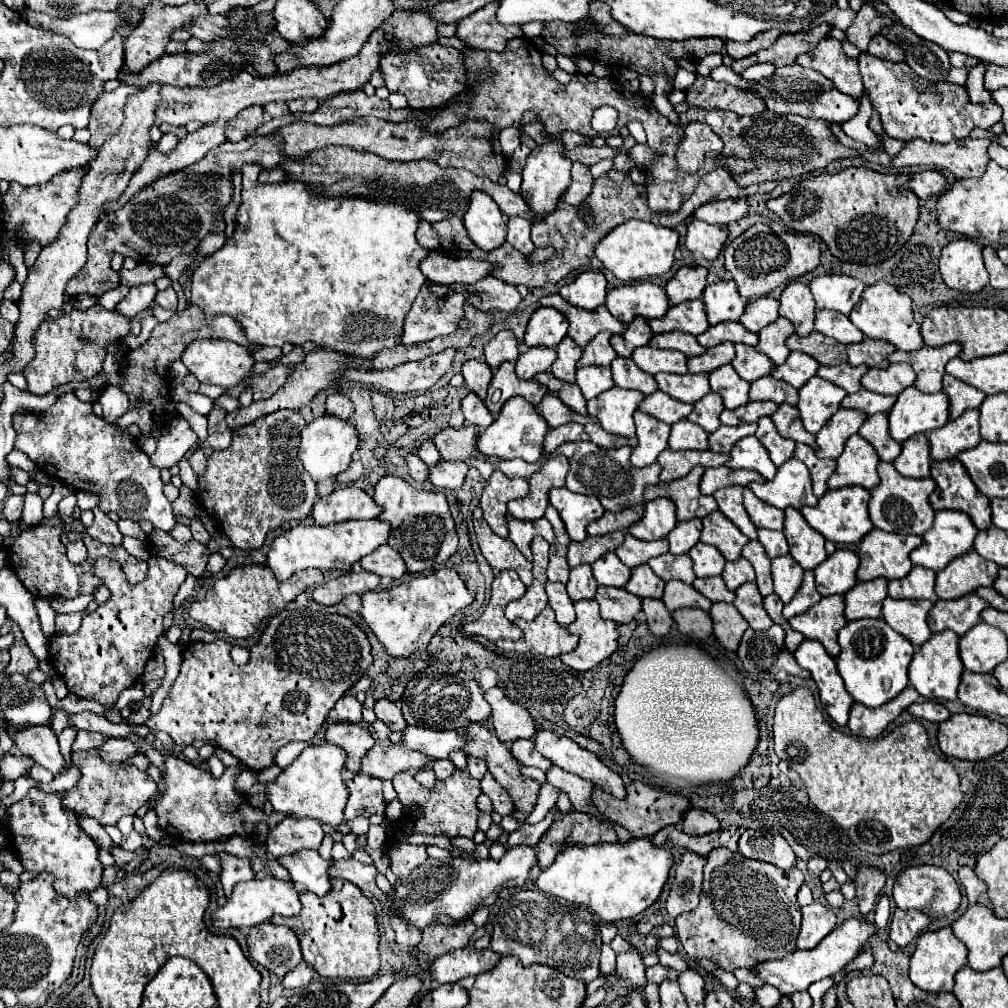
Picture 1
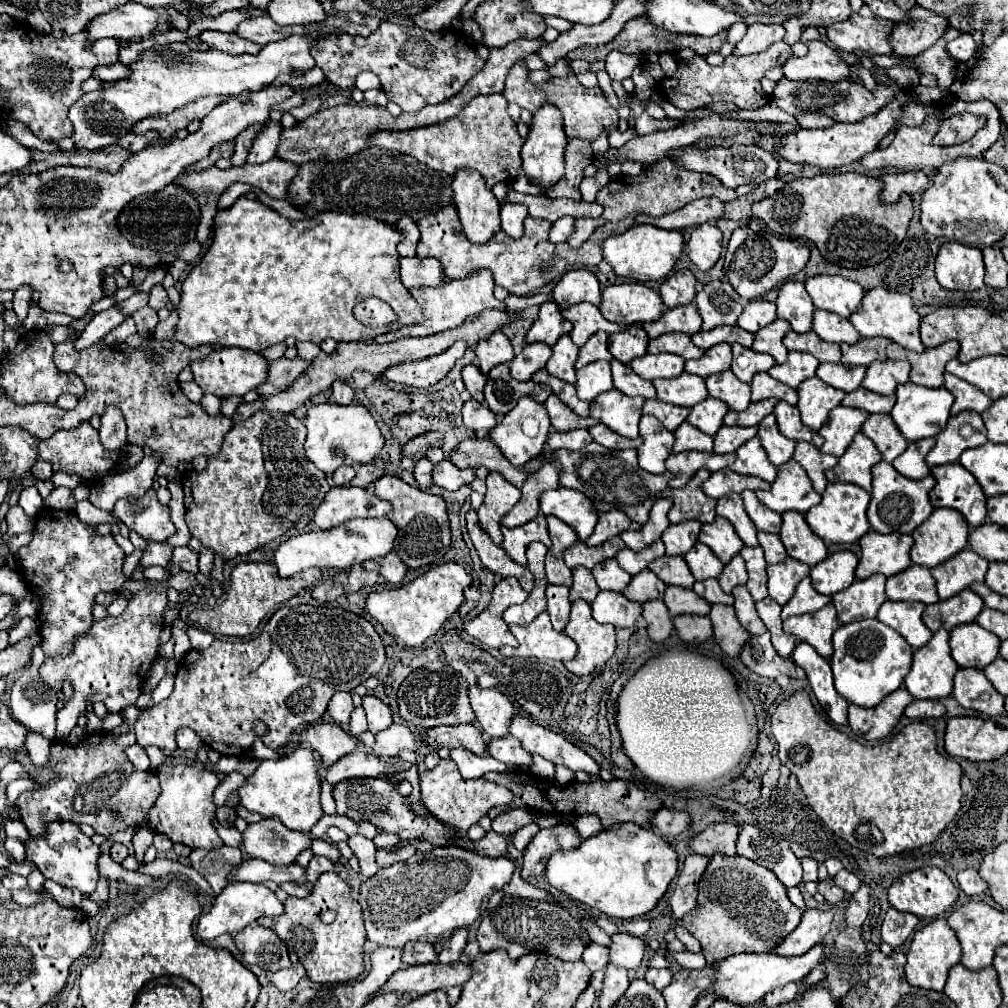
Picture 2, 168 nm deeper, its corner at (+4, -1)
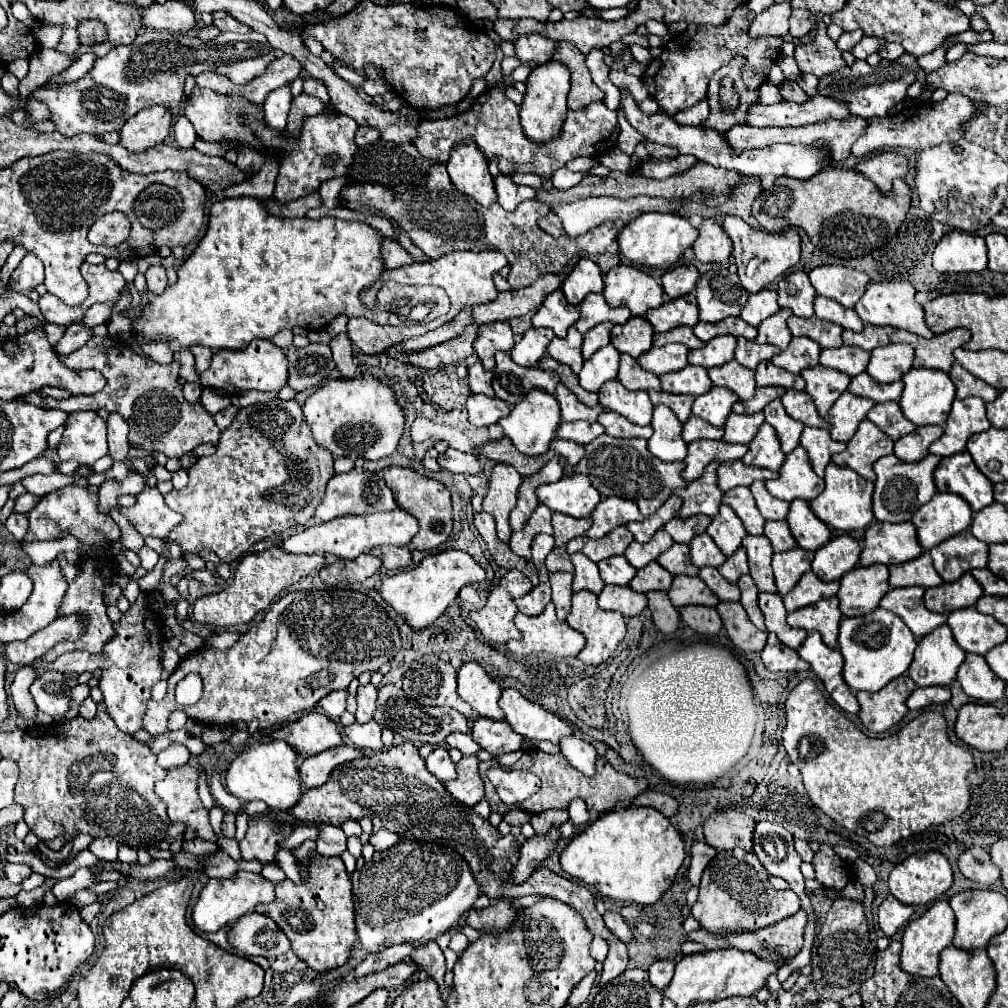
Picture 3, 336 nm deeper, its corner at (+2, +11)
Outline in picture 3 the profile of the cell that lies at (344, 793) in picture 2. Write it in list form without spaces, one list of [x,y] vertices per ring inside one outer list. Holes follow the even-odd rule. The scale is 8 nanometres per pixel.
[[[406,742],[402,746],[392,746],[390,750],[376,752],[374,756],[362,756],[354,762],[346,762],[342,766],[336,766],[328,778],[328,782],[320,788],[304,790],[302,798],[298,800],[298,806],[294,810],[288,810],[294,818],[306,820],[306,822],[324,822],[324,824],[344,824],[346,820],[360,820],[370,818],[374,822],[374,828],[386,828],[390,832],[396,832],[404,836],[406,842],[438,842],[452,846],[466,858],[474,878],[478,878],[482,892],[488,898],[520,898],[528,894],[542,894],[556,900],[562,900],[564,904],[572,906],[578,914],[582,914],[588,930],[592,936],[600,936],[610,944],[610,952],[604,960],[604,970],[600,974],[600,984],[608,984],[612,978],[622,974],[628,964],[626,956],[626,944],[618,942],[610,930],[606,930],[602,916],[594,908],[594,896],[590,890],[582,884],[576,884],[564,876],[558,876],[550,870],[536,870],[534,874],[518,886],[504,884],[510,876],[510,870],[514,868],[518,860],[518,842],[512,834],[502,836],[486,818],[478,816],[472,808],[462,806],[462,802],[454,800],[452,794],[444,788],[442,782],[438,782],[424,766],[424,758],[420,758],[418,748],[412,742]]]

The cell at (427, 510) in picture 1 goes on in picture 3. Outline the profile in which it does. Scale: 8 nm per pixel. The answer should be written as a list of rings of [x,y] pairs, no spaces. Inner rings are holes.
[[[398,466],[384,468],[384,480],[388,488],[394,492],[398,506],[410,512],[420,524],[420,532],[412,538],[410,546],[416,550],[432,550],[444,544],[452,532],[452,504],[450,504],[450,492],[446,490],[446,486],[410,468],[398,468]]]

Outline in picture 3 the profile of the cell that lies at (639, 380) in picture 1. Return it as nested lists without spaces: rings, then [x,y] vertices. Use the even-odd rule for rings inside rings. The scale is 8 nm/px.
[[[622,354],[620,356],[620,372],[618,372],[618,380],[624,384],[624,388],[628,390],[660,390],[660,380],[656,374],[650,374],[646,370],[642,370],[638,366],[638,362],[628,356]]]

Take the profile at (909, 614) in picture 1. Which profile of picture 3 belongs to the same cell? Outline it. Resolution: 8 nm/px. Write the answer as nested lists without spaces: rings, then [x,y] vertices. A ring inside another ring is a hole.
[[[918,586],[894,588],[880,600],[880,608],[886,608],[896,616],[900,616],[906,622],[906,626],[914,632],[914,636],[926,636],[934,628],[942,626],[946,622],[946,616],[926,610],[922,596],[924,588]]]

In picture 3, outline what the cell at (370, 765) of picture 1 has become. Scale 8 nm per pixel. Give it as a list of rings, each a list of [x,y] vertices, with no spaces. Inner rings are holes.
[[[336,746],[336,748],[330,748],[330,750],[324,750],[316,756],[310,756],[310,758],[304,758],[298,766],[298,772],[300,772],[300,778],[302,778],[302,786],[304,788],[316,788],[316,786],[322,786],[330,772],[342,764],[342,762],[350,762],[350,760],[356,760],[360,758],[362,752],[356,750],[354,746]]]

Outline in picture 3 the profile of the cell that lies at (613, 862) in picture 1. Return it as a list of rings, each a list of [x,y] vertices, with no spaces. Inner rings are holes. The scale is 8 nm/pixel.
[[[626,806],[618,812],[606,812],[598,820],[590,822],[582,832],[578,832],[570,844],[560,854],[560,864],[570,876],[584,880],[596,890],[614,900],[628,900],[636,904],[654,904],[674,882],[678,868],[684,862],[684,840],[672,822],[654,808],[634,808]]]

